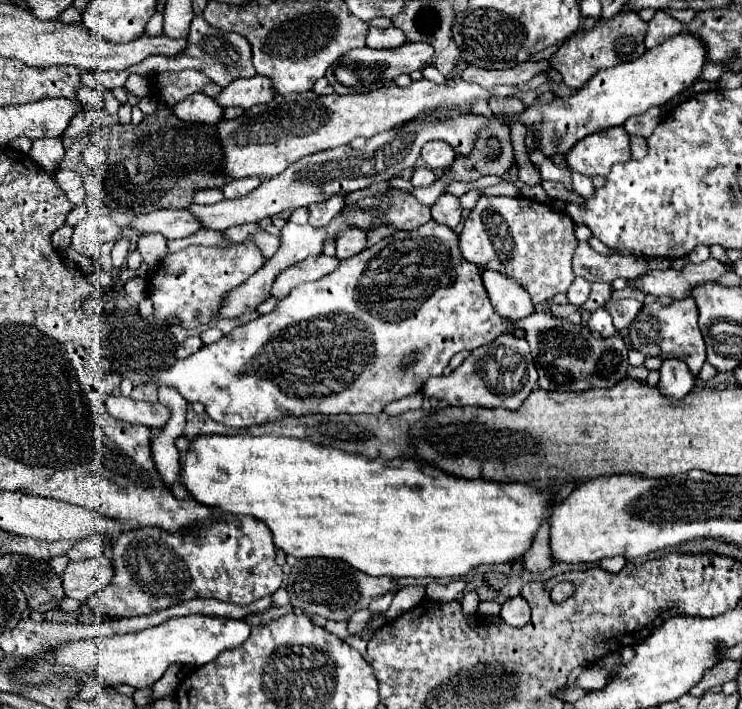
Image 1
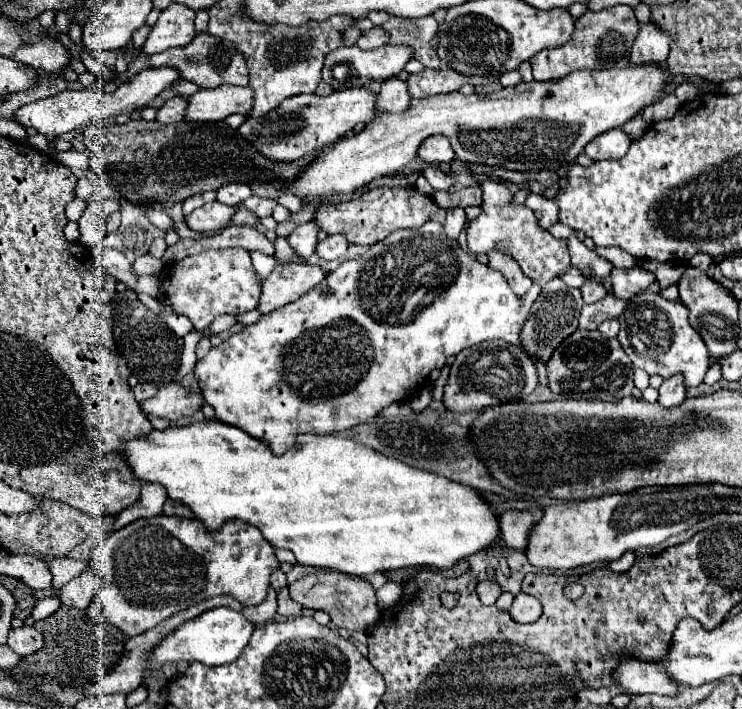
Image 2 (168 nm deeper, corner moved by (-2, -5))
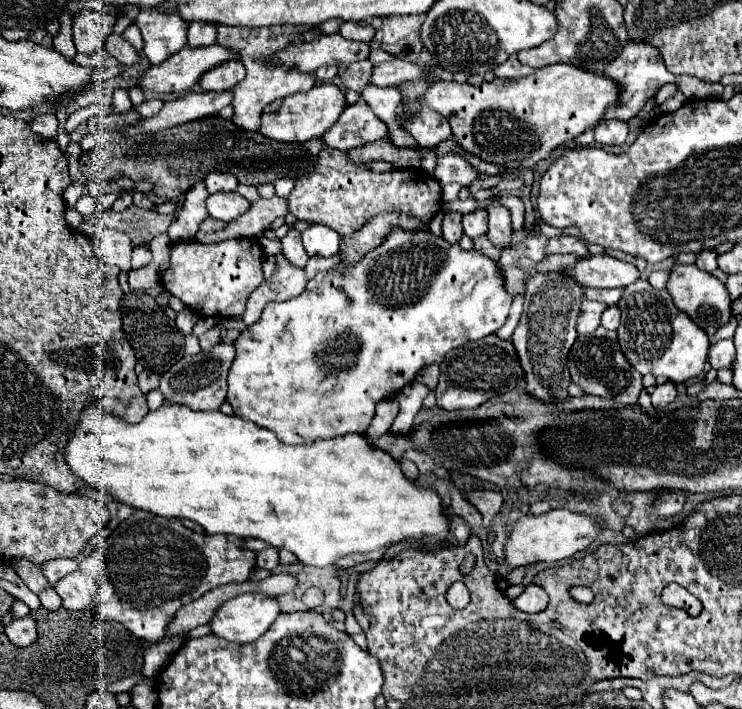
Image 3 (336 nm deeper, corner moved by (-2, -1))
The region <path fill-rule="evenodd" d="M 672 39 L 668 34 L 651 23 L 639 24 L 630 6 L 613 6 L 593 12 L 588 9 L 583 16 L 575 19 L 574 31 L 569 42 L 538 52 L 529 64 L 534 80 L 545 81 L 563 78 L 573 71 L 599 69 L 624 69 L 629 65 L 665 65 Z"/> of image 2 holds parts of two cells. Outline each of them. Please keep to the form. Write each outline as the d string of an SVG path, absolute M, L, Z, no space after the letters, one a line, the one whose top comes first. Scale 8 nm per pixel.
M613 6L593 12L588 9L583 16L575 19L574 31L569 42L538 52L529 64L534 80L545 81L563 78L573 71L599 69L624 69L630 65L630 52L639 32L639 23L630 6Z
M651 23L639 24L639 32L630 52L630 65L665 65L672 39Z

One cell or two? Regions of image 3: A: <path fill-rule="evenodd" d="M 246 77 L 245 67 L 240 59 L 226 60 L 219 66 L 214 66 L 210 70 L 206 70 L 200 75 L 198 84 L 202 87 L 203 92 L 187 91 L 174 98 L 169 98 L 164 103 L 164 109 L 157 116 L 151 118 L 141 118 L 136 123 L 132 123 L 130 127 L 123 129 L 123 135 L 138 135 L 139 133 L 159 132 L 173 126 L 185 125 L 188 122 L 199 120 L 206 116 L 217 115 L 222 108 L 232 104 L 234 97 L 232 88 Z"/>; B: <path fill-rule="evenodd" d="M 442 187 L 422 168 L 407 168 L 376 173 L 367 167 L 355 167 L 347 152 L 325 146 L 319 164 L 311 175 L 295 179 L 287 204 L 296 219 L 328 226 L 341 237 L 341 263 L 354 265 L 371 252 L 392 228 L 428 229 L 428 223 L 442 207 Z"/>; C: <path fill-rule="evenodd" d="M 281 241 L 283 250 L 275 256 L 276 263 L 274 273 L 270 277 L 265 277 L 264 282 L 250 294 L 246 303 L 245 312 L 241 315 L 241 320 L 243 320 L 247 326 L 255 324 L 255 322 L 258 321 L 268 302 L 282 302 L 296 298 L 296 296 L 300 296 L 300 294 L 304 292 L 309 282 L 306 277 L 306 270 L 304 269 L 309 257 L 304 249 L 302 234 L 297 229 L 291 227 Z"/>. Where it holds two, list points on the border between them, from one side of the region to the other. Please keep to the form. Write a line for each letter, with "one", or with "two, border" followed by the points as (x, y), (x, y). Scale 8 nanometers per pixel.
A: two, border (203, 91), (226, 89), (230, 91)
B: two, border (427, 223), (412, 218), (403, 212), (383, 212), (372, 217), (350, 235), (341, 237)
C: two, border (281, 251), (290, 262), (303, 267)

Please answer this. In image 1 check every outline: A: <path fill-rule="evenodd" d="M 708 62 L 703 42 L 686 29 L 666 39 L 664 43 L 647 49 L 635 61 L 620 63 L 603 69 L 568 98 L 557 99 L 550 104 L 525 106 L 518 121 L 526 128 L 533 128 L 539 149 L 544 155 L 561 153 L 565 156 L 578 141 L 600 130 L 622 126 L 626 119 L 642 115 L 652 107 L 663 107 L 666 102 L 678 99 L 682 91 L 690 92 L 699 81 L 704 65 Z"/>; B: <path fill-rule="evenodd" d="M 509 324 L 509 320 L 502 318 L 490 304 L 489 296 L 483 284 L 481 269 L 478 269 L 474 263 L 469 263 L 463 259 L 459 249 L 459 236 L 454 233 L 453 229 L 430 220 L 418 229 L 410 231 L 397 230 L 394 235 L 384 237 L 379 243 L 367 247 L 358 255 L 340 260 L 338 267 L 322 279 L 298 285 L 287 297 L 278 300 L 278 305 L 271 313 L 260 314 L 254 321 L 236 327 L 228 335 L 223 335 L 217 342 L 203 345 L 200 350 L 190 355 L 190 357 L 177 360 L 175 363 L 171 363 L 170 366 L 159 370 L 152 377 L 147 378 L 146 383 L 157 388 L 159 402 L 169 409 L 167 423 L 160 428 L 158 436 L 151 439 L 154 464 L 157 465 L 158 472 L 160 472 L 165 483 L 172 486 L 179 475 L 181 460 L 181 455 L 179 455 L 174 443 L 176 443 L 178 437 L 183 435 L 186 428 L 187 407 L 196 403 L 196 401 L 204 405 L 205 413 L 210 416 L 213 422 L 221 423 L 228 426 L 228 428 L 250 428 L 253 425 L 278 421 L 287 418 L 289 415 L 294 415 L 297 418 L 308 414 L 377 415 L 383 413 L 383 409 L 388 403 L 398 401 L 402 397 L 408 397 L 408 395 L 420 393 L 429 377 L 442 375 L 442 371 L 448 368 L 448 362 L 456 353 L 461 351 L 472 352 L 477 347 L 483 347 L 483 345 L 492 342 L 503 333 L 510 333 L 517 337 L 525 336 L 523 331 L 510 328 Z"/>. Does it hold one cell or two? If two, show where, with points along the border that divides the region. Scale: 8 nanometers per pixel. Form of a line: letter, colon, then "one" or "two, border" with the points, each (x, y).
A: one
B: two, border (157, 388), (163, 385), (171, 386), (189, 405)

